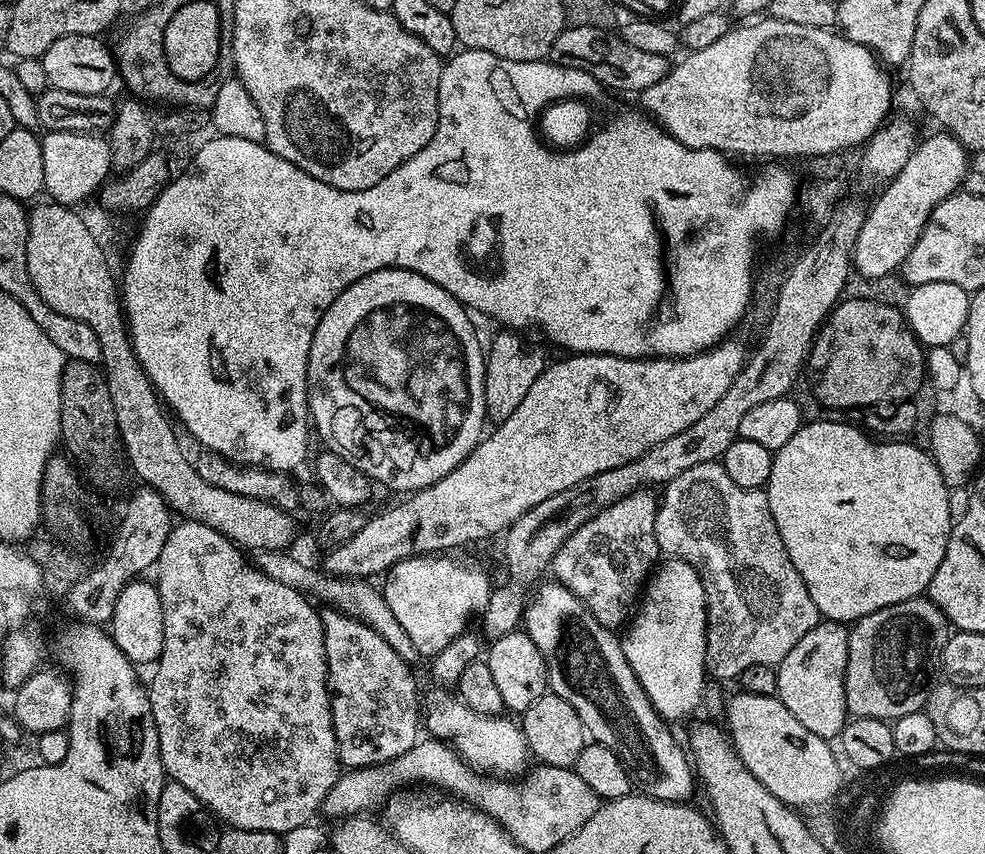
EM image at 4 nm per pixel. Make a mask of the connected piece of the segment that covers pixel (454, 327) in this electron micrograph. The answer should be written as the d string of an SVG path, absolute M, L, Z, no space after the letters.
M383 268L374 274L366 274L358 282L354 282L324 311L318 322L318 330L314 330L314 342L310 342L310 358L308 359L308 415L311 427L324 439L323 447L329 452L338 454L366 474L369 480L377 485L385 484L392 492L411 494L446 478L450 470L456 467L476 449L485 435L486 413L484 410L484 361L485 349L480 348L480 340L476 337L476 328L472 325L469 309L460 304L442 286L430 282L430 278L422 278L422 274L414 274L405 268Z

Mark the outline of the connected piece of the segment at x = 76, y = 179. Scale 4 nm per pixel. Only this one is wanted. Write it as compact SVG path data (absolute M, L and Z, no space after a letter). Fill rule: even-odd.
M49 132L43 133L42 178L44 192L49 201L80 206L83 200L97 195L106 181L113 175L112 151L107 139L96 132Z

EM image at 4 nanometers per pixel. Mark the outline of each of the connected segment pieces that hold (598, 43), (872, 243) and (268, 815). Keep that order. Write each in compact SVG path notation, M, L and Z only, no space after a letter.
M572 24L554 40L548 55L549 61L571 69L590 73L605 89L612 88L620 92L642 94L650 86L661 81L671 68L669 57L651 54L635 49L624 38L609 29L594 27L589 24Z
M936 130L925 140L923 137L913 148L906 166L883 185L884 193L867 209L852 251L855 271L860 271L868 280L880 280L895 268L897 271L918 240L918 234L922 234L934 206L957 191L969 171L969 153L958 138L945 130Z
M184 518L173 527L154 565L154 583L162 602L164 641L160 659L154 665L156 673L152 676L152 684L147 685L148 701L154 714L154 726L158 730L162 766L171 783L186 786L186 790L190 790L190 794L194 794L200 804L229 828L283 834L294 830L294 826L313 823L315 816L312 815L321 811L326 794L330 794L334 782L342 774L334 738L332 697L328 695L324 622L321 613L316 613L317 605L303 592L282 586L282 582L274 582L274 578L266 578L266 574L262 574L255 563L248 561L247 564L243 555L245 553L221 532L202 522Z

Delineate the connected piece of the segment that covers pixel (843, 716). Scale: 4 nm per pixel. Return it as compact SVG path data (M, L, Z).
M824 620L786 654L786 658L776 668L776 677L778 686L776 687L776 696L810 734L818 734L822 739L831 741L839 737L840 732L844 729L845 724L850 719L850 713L846 706L846 658L848 657L848 634L849 629L843 623L835 620Z

